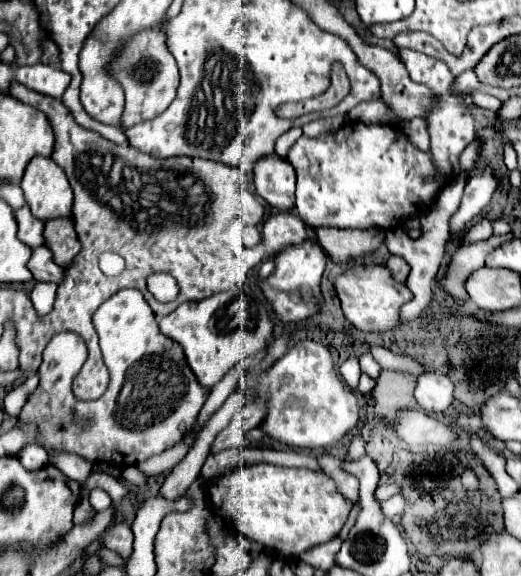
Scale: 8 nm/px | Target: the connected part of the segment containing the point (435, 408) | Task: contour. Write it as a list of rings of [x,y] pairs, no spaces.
[[[424,372],[418,376],[414,398],[420,404],[420,408],[426,410],[428,414],[440,414],[452,404],[454,400],[452,392],[454,392],[452,380],[446,374]]]

